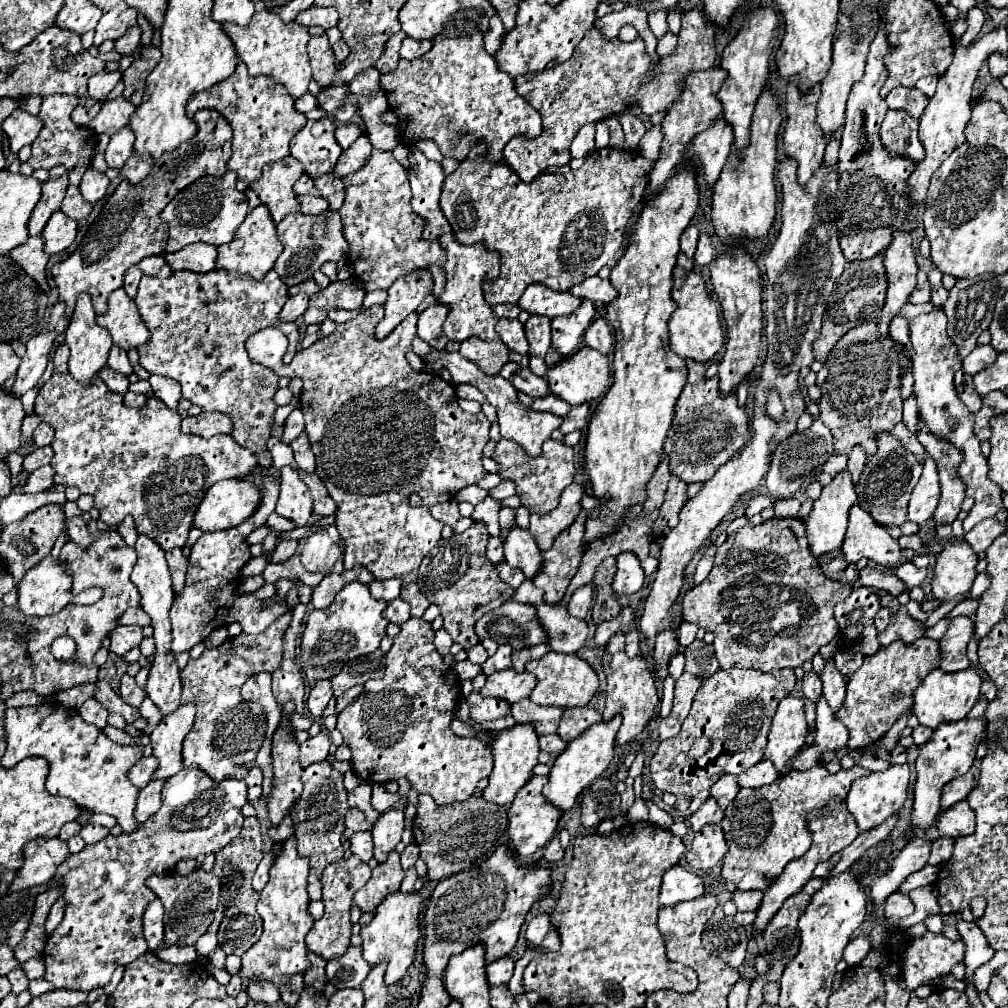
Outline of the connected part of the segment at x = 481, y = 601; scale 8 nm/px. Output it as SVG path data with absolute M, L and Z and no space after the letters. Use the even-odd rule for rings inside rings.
M474 521L470 529L450 539L440 539L440 543L424 557L418 573L418 587L430 603L436 603L444 617L444 629L450 633L454 643L460 643L464 649L470 649L480 643L474 633L474 623L480 615L500 607L502 603L514 597L514 589L500 581L496 567L492 567L486 557L488 543L486 523Z

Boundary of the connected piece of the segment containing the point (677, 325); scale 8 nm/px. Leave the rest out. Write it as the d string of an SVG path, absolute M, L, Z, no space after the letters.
M674 267L672 299L678 303L678 309L672 313L670 323L668 323L672 351L680 355L682 359L694 359L696 363L712 361L724 345L724 335L722 335L718 307L712 301L702 275L694 271L686 271L682 267Z

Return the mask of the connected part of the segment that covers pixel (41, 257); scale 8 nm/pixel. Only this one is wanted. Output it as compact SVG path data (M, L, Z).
M30 237L26 243L10 251L10 257L28 273L36 283L40 285L42 291L50 291L48 281L46 281L46 263L50 259L48 253L44 253L44 239L42 237Z

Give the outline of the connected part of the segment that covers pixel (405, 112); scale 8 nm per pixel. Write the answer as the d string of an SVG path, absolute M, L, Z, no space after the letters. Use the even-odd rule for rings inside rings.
M480 33L458 39L444 39L438 35L432 43L432 49L424 57L416 61L400 59L394 71L380 75L380 85L386 93L388 107L398 117L398 139L402 145L410 145L412 139L430 139L438 145L444 157L462 161L466 159L470 147L478 141L486 141L486 159L497 163L502 161L502 149L512 137L524 135L534 139L542 133L542 119L538 111L516 93L514 81L496 67L494 57L484 49Z

